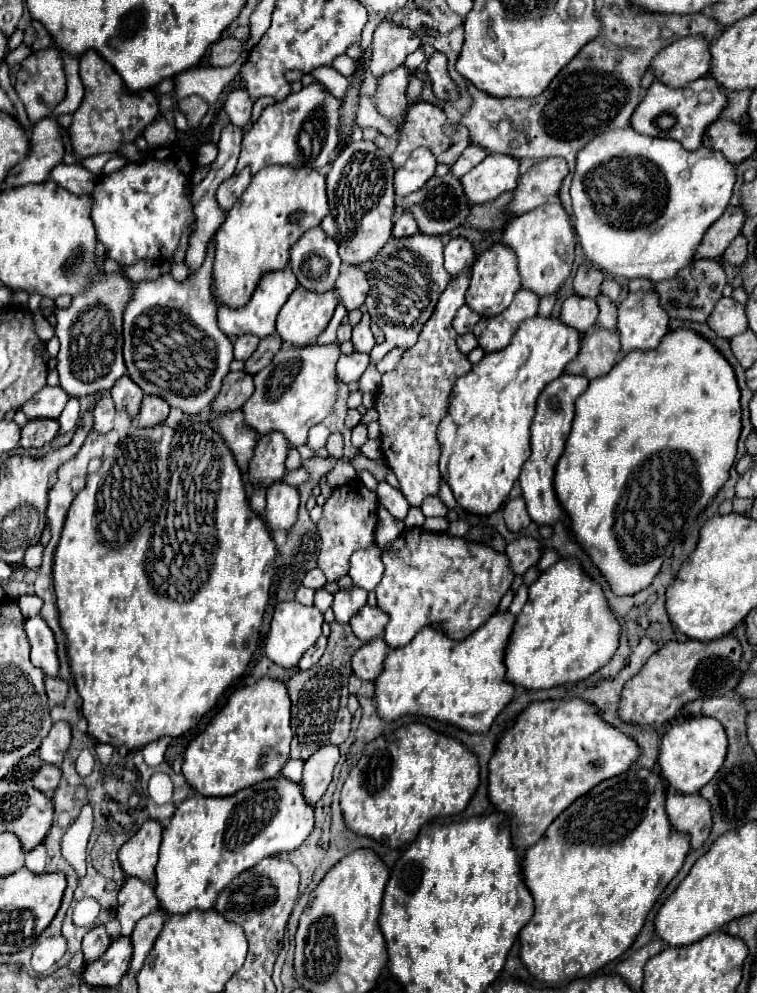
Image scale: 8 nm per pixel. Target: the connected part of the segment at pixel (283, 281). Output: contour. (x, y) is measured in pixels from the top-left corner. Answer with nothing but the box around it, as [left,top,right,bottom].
[218,266,298,338]

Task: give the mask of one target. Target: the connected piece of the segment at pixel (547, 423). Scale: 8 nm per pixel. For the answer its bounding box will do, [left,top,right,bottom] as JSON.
[520,374,588,524]

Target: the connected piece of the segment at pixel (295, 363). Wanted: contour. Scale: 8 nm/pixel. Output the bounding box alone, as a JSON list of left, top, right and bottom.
[244,342,340,446]

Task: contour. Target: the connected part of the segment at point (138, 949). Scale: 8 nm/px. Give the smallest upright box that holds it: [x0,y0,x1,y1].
[128,910,166,974]

